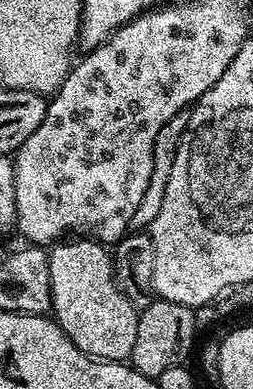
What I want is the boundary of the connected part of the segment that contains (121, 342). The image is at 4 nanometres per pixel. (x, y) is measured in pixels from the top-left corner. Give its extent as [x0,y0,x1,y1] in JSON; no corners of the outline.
[48,239,138,363]

